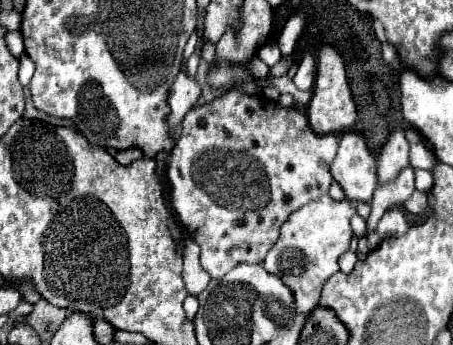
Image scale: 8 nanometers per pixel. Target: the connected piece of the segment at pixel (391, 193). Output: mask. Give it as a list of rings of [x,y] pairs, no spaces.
[[[413,167],[403,169],[393,183],[379,185],[375,189],[375,195],[371,201],[373,211],[371,211],[371,217],[367,221],[367,235],[375,231],[375,225],[381,221],[381,217],[387,209],[391,209],[393,205],[405,203],[413,191],[415,191],[415,169]]]

